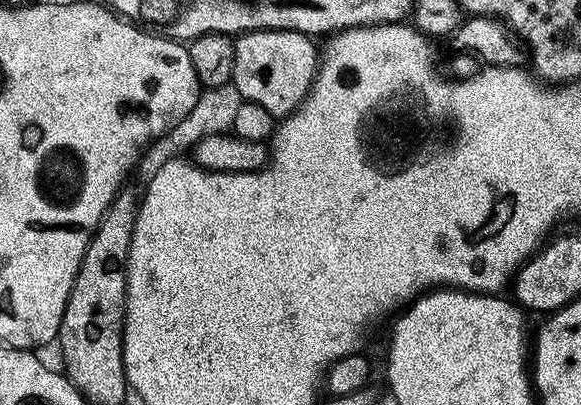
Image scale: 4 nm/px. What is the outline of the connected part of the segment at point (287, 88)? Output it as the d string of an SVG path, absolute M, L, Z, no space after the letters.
M253 30L241 33L235 38L235 60L231 84L240 92L245 102L261 104L276 120L288 118L307 98L315 82L315 71L319 69L320 51L308 35L296 30Z

